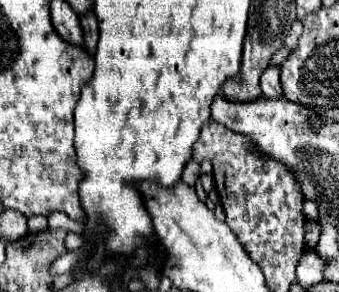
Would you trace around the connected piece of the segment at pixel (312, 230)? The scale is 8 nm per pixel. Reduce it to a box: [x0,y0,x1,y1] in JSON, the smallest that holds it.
[306,221,320,249]

